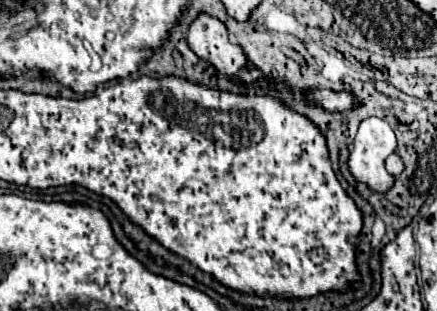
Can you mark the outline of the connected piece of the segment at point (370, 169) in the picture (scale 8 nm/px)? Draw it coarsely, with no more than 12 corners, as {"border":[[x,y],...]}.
{"border":[[362,120],[348,158],[350,174],[378,194],[394,176],[382,160],[396,152],[384,120]]}

